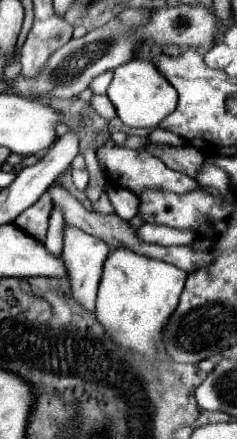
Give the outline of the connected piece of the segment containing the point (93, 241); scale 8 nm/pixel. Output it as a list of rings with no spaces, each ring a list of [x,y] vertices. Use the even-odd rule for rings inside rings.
[[[64,228],[62,260],[68,272],[70,292],[76,304],[80,304],[86,312],[94,312],[96,290],[108,254],[110,248],[104,244],[104,240],[90,236],[78,228]]]

